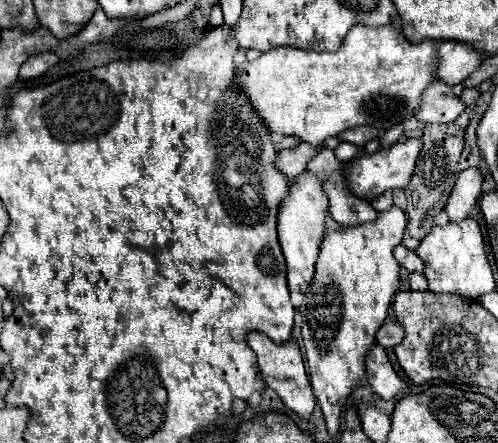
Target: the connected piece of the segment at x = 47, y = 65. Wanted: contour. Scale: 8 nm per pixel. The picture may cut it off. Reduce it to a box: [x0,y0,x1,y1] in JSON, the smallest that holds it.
[20,52,58,80]

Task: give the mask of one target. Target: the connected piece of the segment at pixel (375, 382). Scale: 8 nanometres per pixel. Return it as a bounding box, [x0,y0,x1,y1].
[366,344,404,400]

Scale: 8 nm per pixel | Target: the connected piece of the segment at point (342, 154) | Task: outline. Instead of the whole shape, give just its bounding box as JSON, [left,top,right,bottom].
[336,142,358,162]

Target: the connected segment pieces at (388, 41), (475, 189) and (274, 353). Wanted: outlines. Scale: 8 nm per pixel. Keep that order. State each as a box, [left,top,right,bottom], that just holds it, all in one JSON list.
[[232,24,436,146],[444,168,482,222],[248,332,316,418]]

